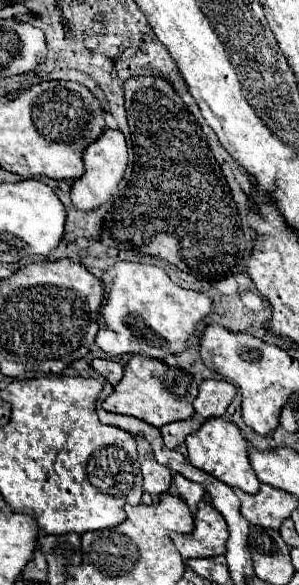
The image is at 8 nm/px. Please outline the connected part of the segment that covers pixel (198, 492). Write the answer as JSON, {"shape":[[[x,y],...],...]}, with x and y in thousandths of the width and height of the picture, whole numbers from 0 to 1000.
{"shape":[[[582,810],[582,827],[589,827],[589,834],[595,834],[609,855],[635,865],[635,875],[656,879],[656,872],[662,872],[662,858],[669,858],[669,855],[682,851],[682,844],[689,844],[682,834],[676,834],[669,827],[656,827],[656,824],[615,817],[609,810]]]}

